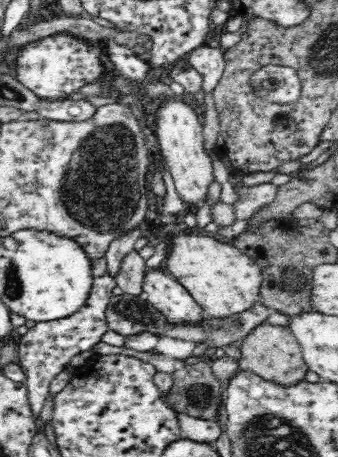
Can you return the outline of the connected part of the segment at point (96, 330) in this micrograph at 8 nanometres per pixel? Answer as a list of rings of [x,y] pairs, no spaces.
[[[106,271],[101,276],[93,277],[92,290],[86,300],[86,304],[70,316],[60,320],[49,320],[46,322],[35,322],[24,334],[17,337],[17,361],[23,368],[26,375],[25,385],[28,389],[28,401],[32,405],[34,417],[40,420],[42,404],[48,396],[48,384],[62,370],[68,368],[72,356],[91,350],[109,330],[105,321],[105,310],[109,300],[114,295],[114,288],[117,287],[115,276]]]

